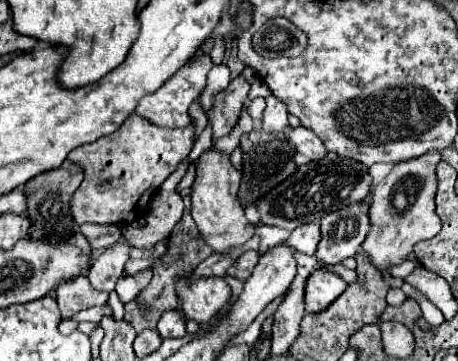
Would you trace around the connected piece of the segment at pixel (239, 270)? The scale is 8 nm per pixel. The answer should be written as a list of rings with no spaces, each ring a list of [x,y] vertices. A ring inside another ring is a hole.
[[[246,251],[246,253],[242,253],[236,259],[236,263],[234,263],[234,277],[240,279],[240,281],[246,281],[250,277],[252,269],[256,267],[258,259],[260,259],[260,253],[258,251]]]

